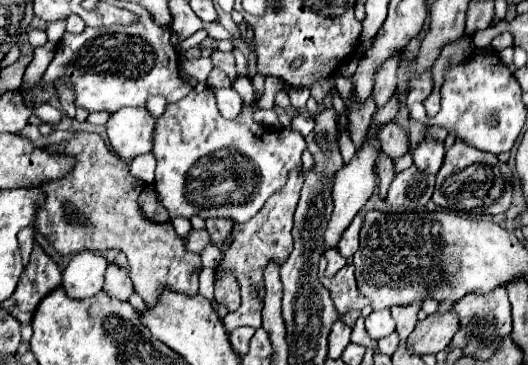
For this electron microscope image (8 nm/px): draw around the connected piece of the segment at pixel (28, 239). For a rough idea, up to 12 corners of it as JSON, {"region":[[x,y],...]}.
{"region":[[26,226],[18,232],[22,264],[28,264],[34,228]]}

